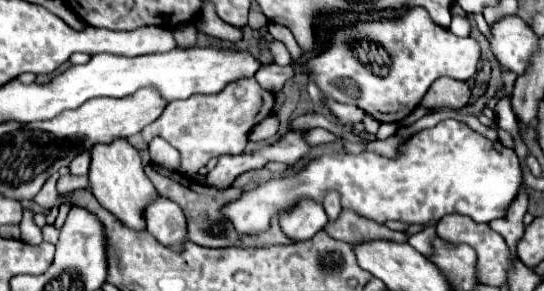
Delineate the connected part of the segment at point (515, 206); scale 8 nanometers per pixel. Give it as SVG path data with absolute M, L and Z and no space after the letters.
M518 192L518 198L512 200L508 212L498 218L498 220L492 220L490 226L504 236L504 240L510 244L510 250L516 258L516 242L522 238L522 232L524 232L524 224L522 224L522 218L526 214L526 208L528 208L528 194L526 192Z

